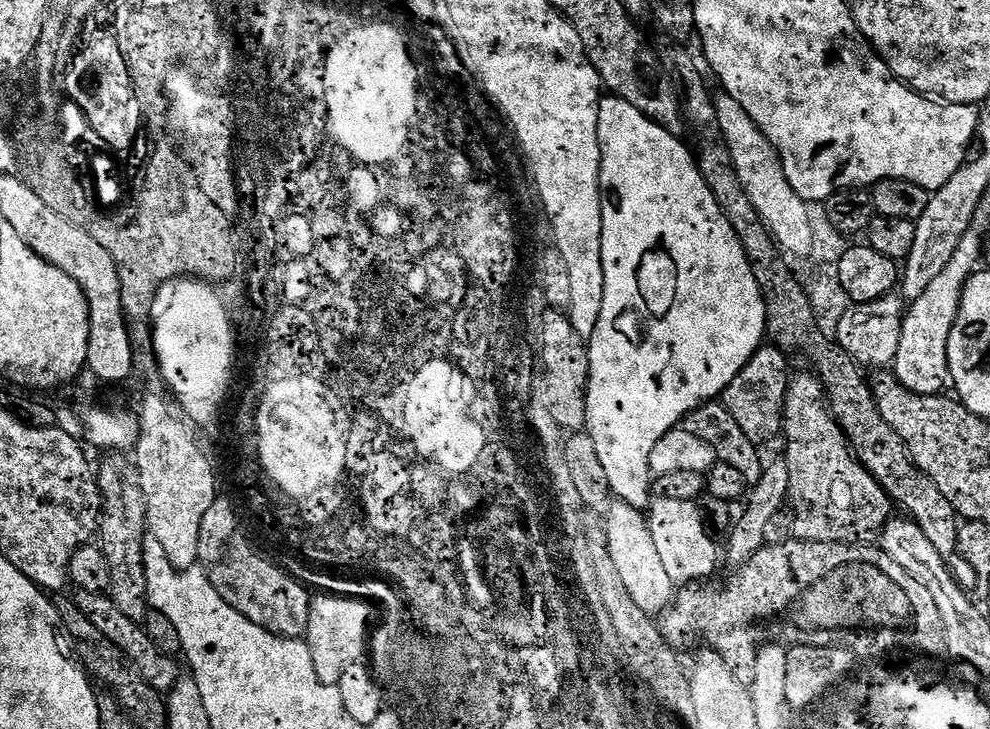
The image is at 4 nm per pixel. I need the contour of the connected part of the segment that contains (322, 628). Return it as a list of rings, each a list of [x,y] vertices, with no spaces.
[[[339,594],[313,595],[308,606],[306,643],[314,666],[314,674],[324,684],[339,685],[342,670],[365,659],[369,647],[369,605],[363,599],[353,599]]]

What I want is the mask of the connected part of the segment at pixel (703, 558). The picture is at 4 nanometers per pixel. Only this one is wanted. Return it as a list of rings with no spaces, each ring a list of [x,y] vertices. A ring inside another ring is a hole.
[[[658,496],[651,504],[646,512],[648,529],[654,538],[654,546],[662,558],[662,566],[666,569],[666,574],[670,574],[673,585],[687,586],[712,578],[708,576],[716,572],[718,544],[706,534],[699,503],[678,502],[675,498]]]

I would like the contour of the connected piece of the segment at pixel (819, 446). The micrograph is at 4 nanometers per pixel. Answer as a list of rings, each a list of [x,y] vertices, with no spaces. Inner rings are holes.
[[[805,370],[791,377],[784,399],[782,440],[788,445],[782,458],[790,470],[787,503],[793,510],[792,536],[827,544],[859,544],[864,536],[884,531],[894,508],[884,488],[852,454],[844,432],[832,417],[815,372]]]

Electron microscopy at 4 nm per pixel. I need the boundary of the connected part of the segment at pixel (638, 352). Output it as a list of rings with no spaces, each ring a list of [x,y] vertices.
[[[611,94],[600,97],[598,106],[598,142],[600,143],[600,213],[602,214],[602,274],[606,278],[606,286],[602,294],[602,314],[598,314],[598,326],[591,340],[587,341],[590,374],[588,375],[588,405],[586,414],[586,436],[594,442],[598,459],[605,467],[609,478],[611,495],[621,504],[629,504],[643,509],[644,492],[646,496],[646,465],[650,458],[650,450],[654,450],[654,442],[662,438],[671,428],[677,427],[695,408],[723,397],[724,391],[738,378],[742,366],[750,362],[750,358],[766,340],[766,306],[760,293],[758,282],[754,278],[754,270],[750,270],[750,262],[746,262],[746,250],[742,250],[742,242],[738,242],[738,234],[730,226],[726,214],[718,206],[710,186],[700,173],[691,147],[680,141],[675,132],[658,126],[642,110],[634,110],[630,102]]]

